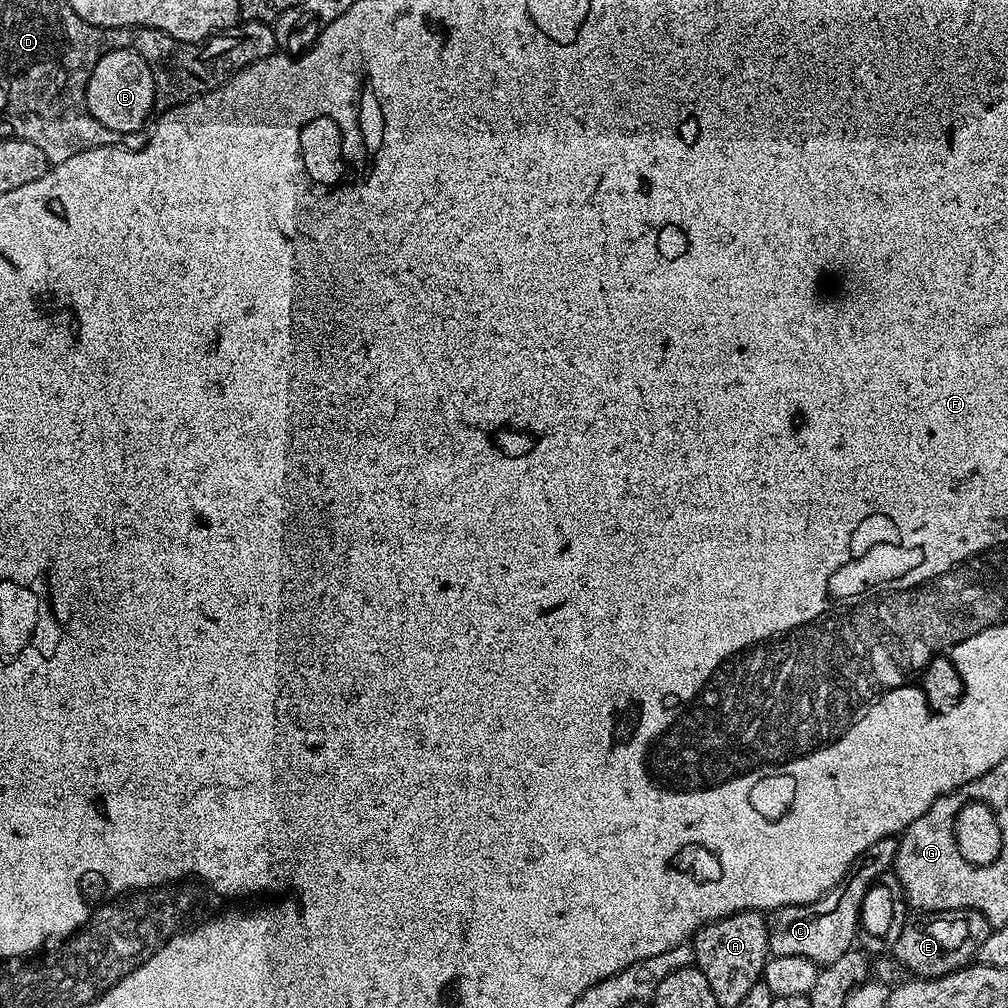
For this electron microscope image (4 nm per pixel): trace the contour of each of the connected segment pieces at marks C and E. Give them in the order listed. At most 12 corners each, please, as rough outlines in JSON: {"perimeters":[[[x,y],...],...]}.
{"perimeters":[[[885,836],[822,898],[777,908],[768,951],[823,966],[853,951],[868,887],[893,867]],[[973,908],[901,923],[891,955],[925,980],[967,968],[993,929]]]}

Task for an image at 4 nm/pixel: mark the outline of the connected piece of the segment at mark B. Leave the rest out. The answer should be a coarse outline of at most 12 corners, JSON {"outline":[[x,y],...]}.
{"outline":[[143,51],[98,58],[90,114],[127,134],[149,123],[156,76]]}

